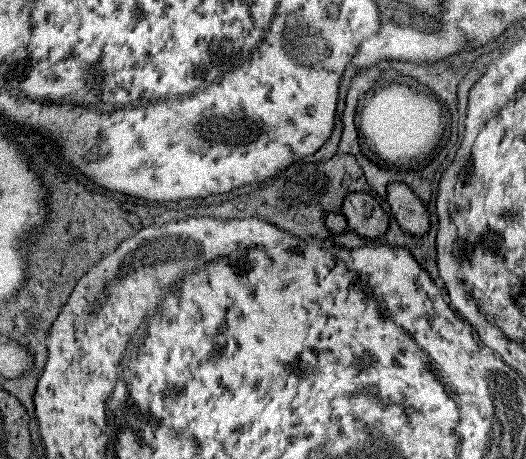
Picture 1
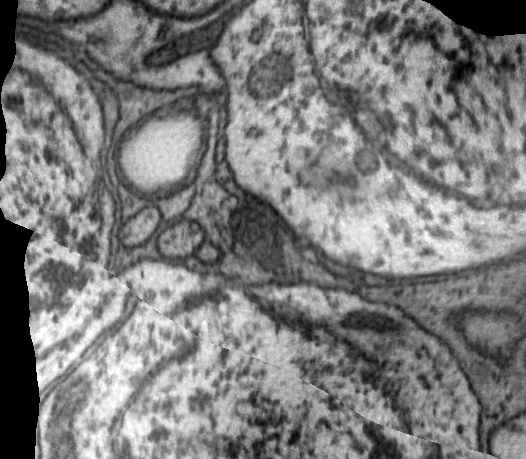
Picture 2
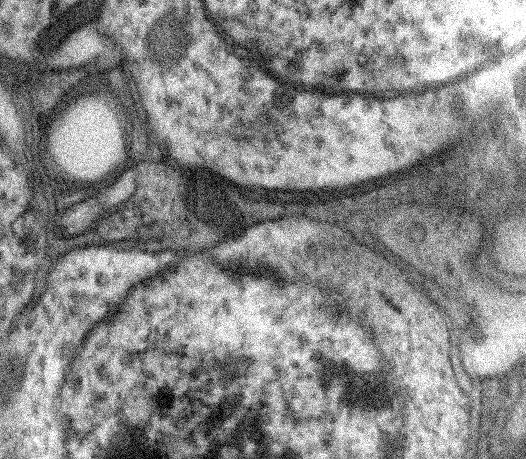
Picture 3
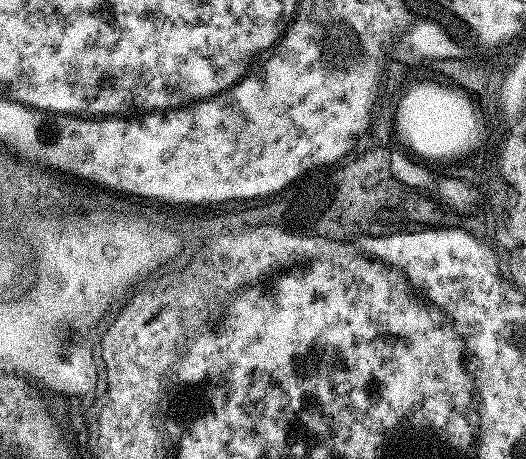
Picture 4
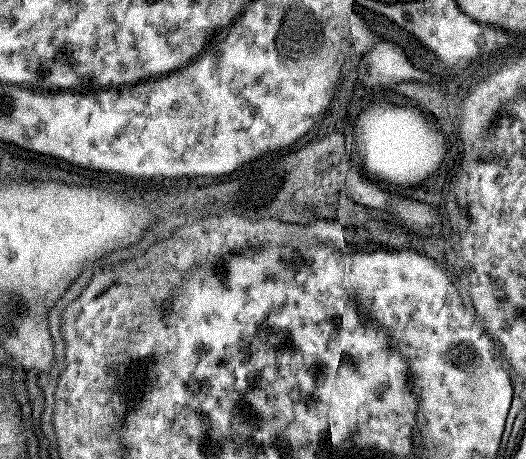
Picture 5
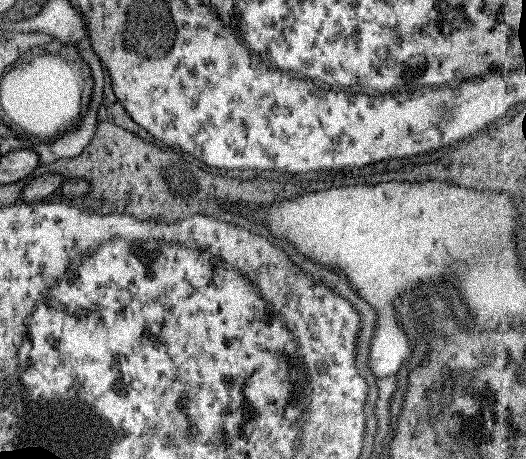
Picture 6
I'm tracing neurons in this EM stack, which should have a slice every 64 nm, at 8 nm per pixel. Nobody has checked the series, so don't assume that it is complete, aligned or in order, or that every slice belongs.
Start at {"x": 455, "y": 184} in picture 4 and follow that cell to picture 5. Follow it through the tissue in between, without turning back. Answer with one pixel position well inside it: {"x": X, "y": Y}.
{"x": 423, "y": 220}

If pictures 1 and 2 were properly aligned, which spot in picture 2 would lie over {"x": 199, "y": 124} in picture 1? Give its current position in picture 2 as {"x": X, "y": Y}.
{"x": 371, "y": 184}

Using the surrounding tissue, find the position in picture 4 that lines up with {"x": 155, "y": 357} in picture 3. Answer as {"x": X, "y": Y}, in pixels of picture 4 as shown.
{"x": 381, "y": 343}

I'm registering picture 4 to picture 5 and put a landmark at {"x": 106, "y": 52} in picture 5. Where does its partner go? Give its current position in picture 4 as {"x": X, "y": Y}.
{"x": 150, "y": 77}

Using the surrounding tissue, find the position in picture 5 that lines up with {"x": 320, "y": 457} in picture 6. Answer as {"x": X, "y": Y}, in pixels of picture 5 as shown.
{"x": 108, "y": 458}

